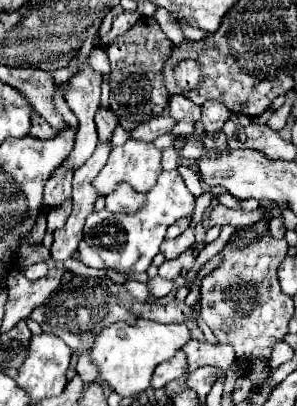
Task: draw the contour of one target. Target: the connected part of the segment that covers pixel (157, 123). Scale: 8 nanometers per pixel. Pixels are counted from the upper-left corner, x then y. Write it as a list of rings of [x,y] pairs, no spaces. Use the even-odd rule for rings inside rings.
[[[165,114],[165,116],[155,116],[143,124],[139,124],[135,130],[131,130],[131,138],[135,140],[147,140],[147,142],[153,142],[155,138],[163,136],[163,134],[171,134],[175,126],[175,120]]]

